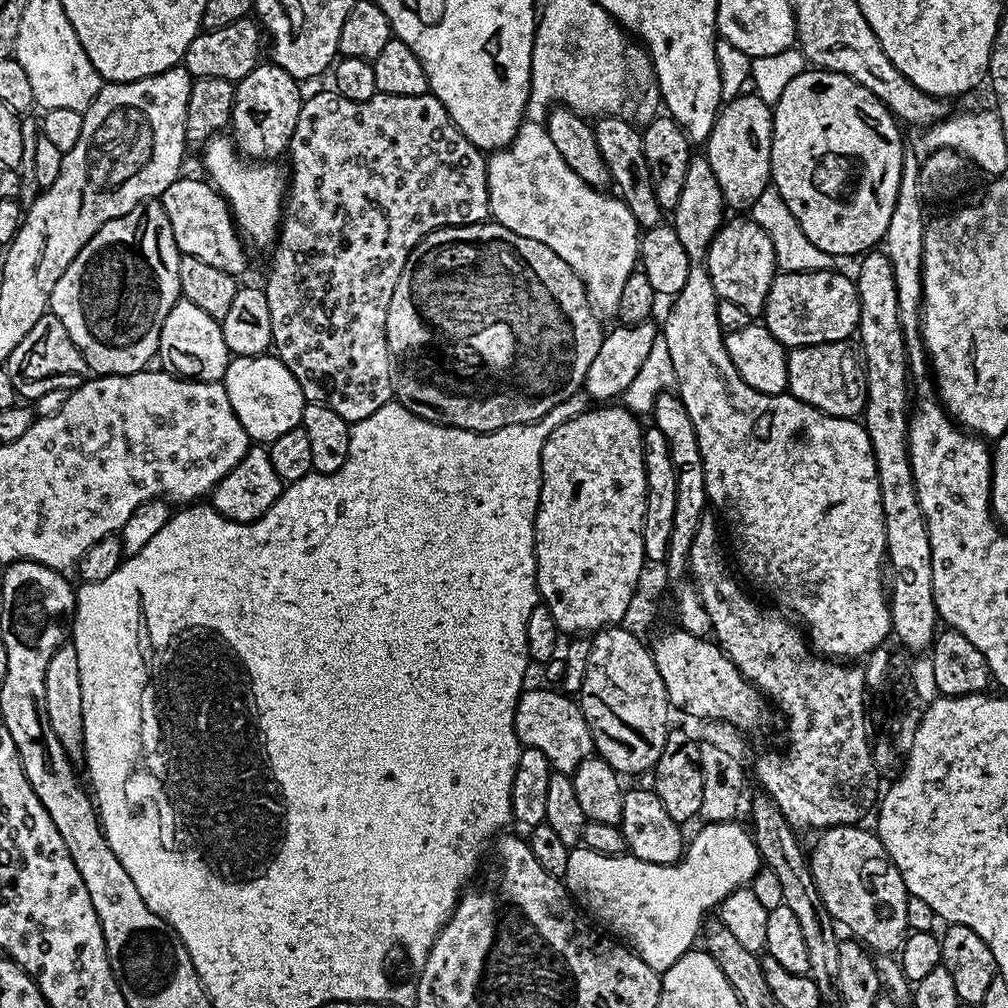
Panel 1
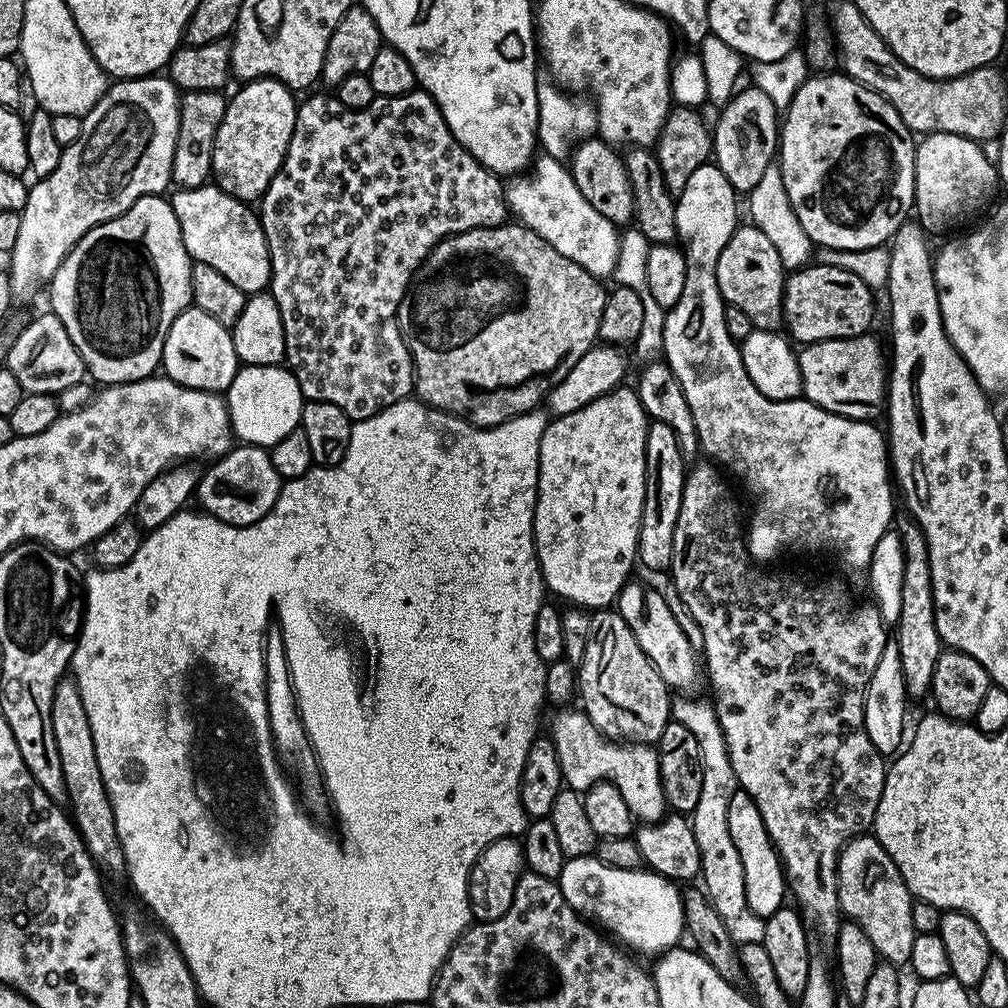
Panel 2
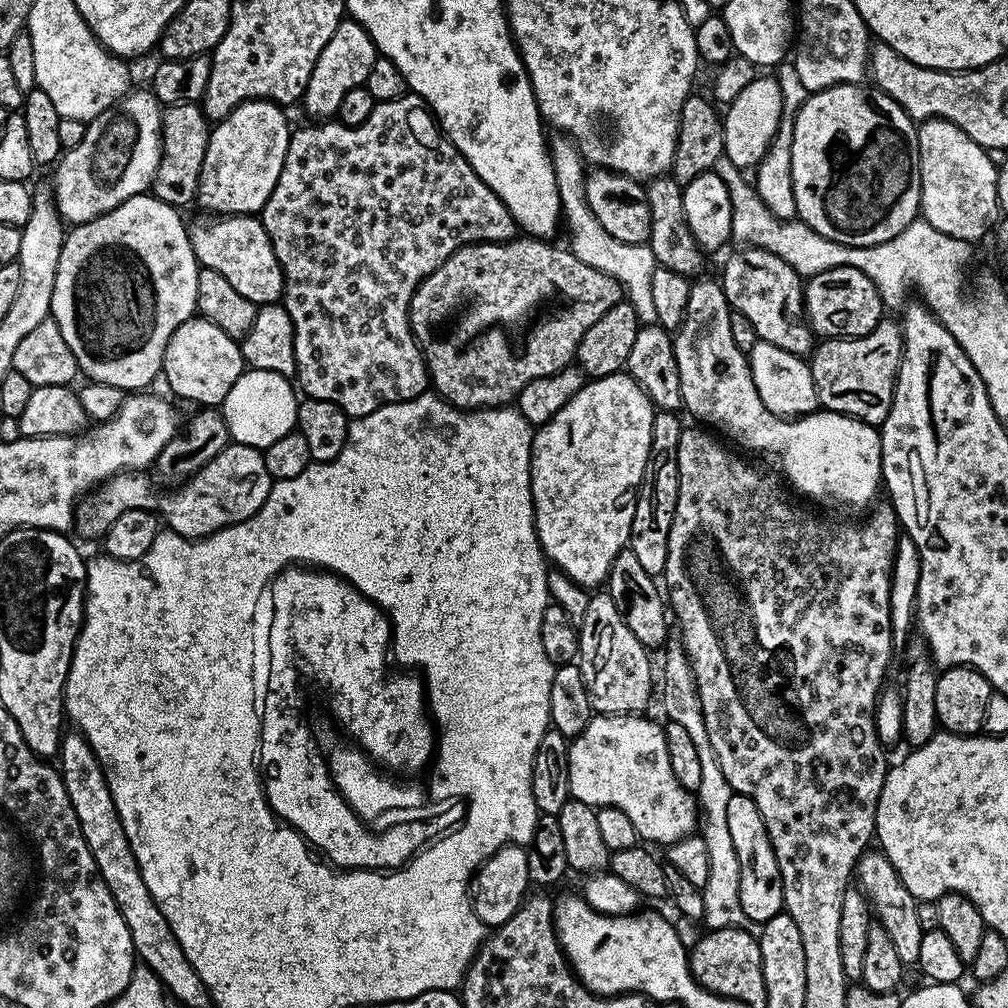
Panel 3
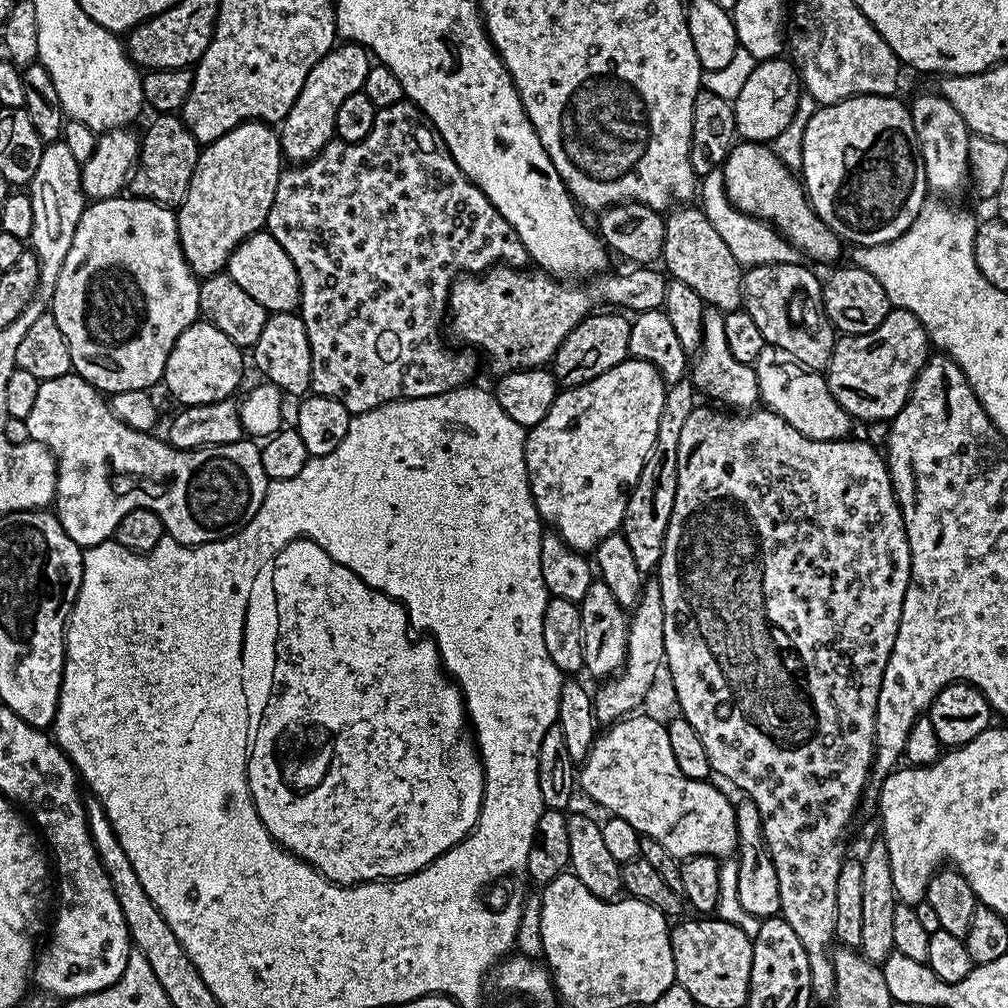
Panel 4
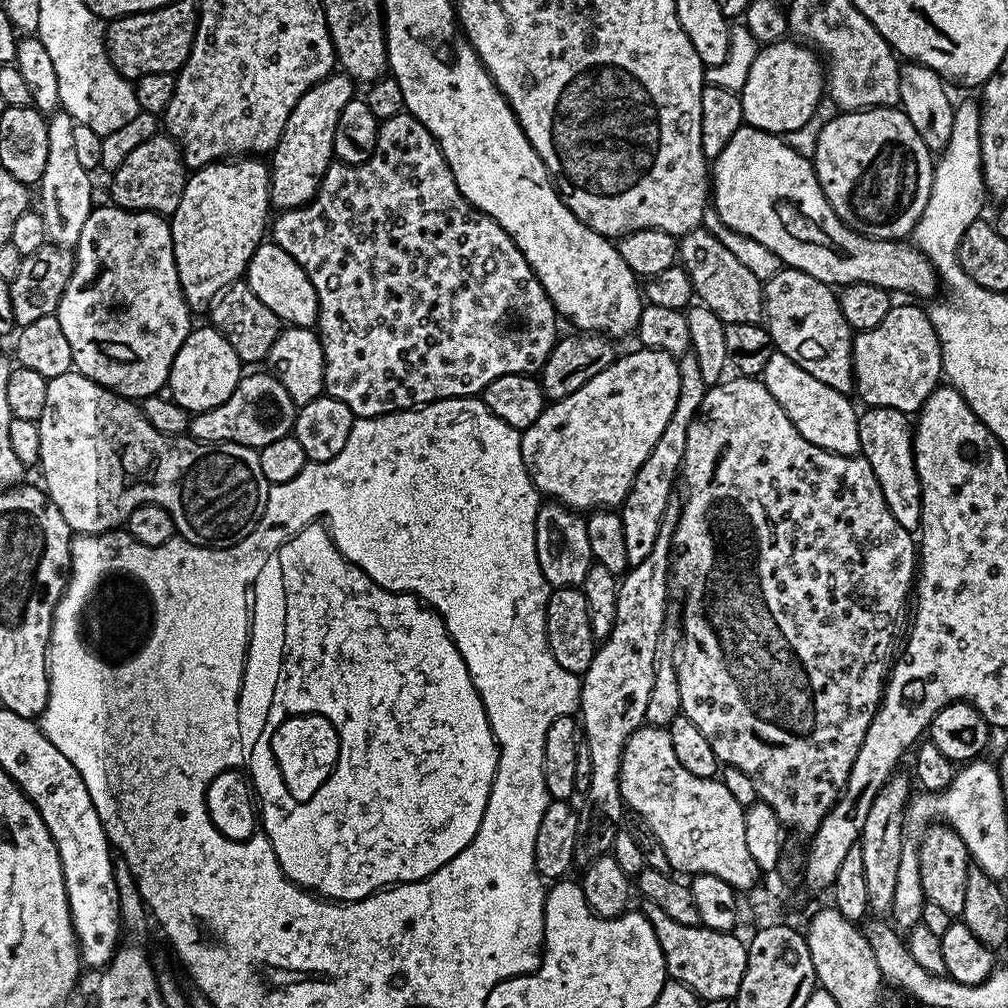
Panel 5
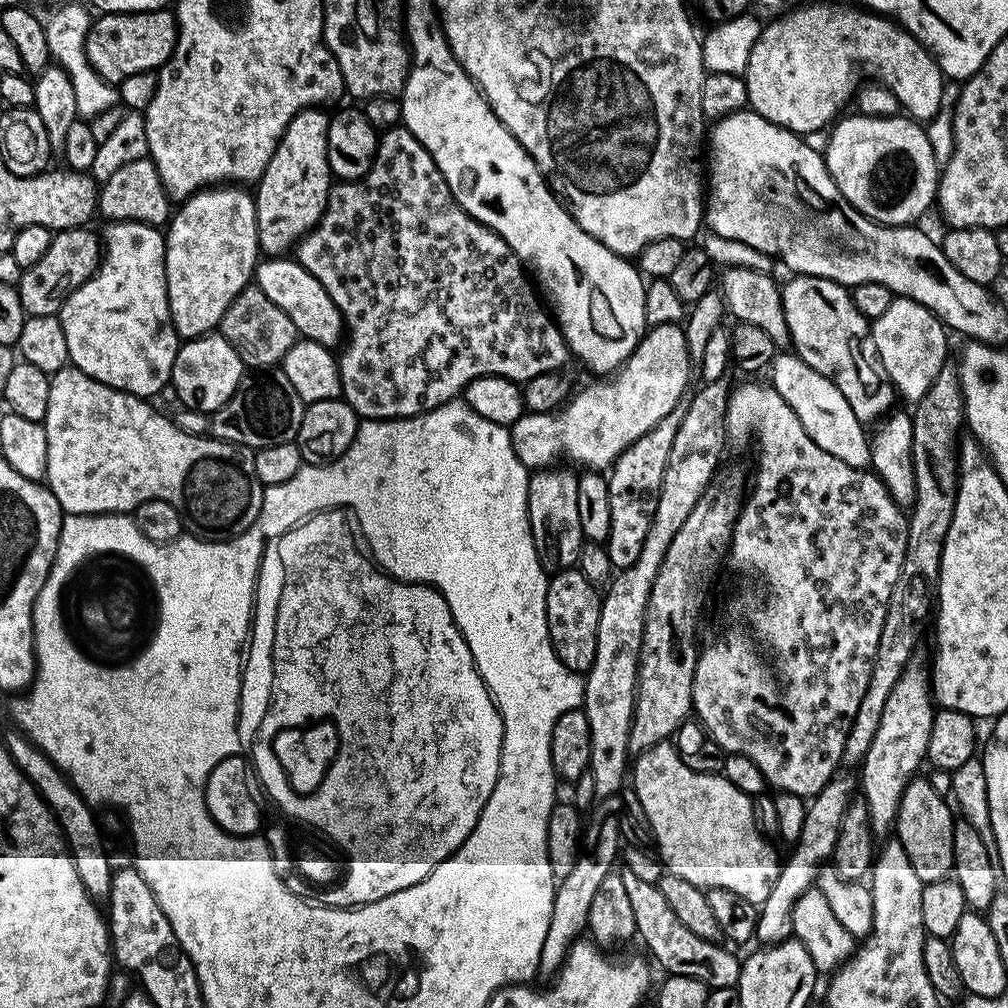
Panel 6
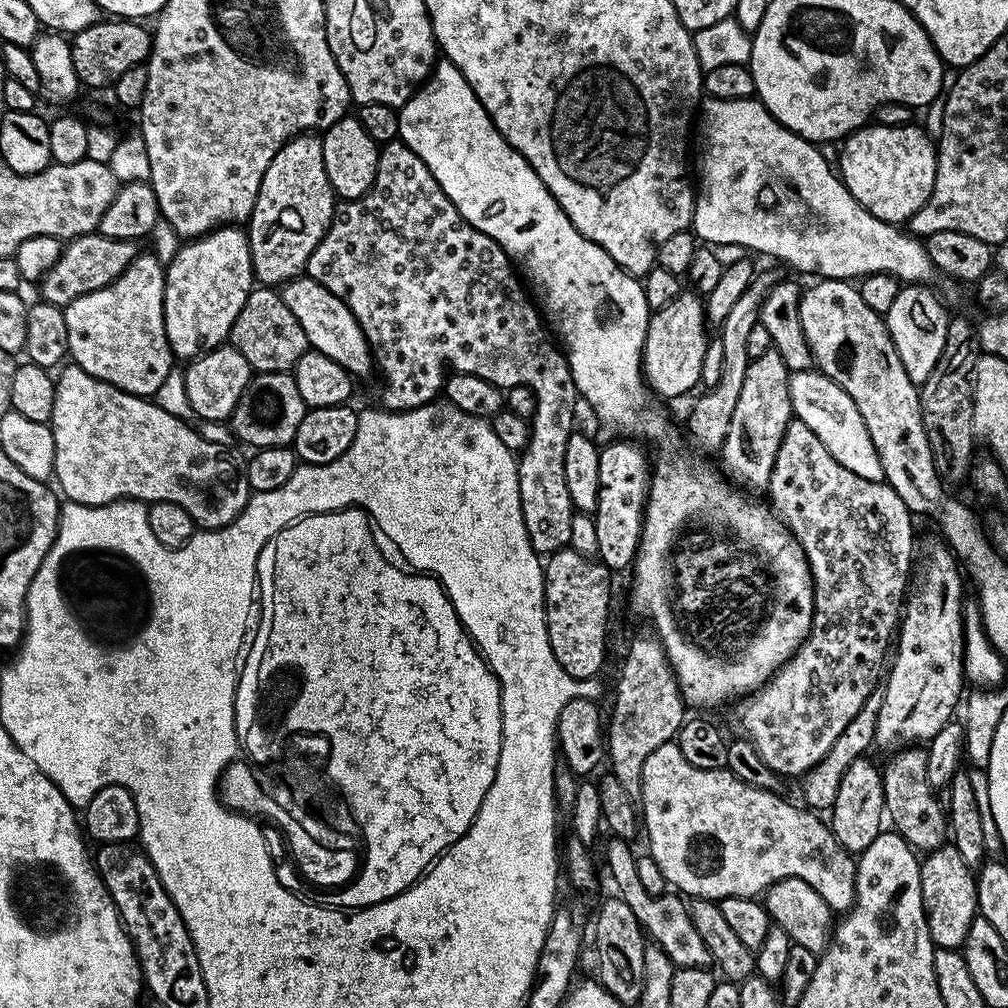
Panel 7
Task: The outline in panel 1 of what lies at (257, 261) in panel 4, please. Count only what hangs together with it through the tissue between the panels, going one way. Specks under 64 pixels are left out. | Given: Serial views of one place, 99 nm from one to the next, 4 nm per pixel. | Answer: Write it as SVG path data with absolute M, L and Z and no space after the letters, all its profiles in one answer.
M188 174L181 175L179 180L166 186L158 199L166 210L166 218L170 218L170 230L174 230L174 242L180 253L199 258L218 270L226 270L226 274L231 276L243 277L243 272L248 268L248 256L244 253L245 241L232 218L228 201L207 179L195 180Z

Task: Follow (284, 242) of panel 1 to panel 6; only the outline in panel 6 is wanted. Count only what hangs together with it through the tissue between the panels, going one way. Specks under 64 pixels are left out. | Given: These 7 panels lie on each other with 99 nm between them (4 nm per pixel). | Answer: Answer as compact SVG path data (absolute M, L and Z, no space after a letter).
M403 126L389 128L379 137L374 162L362 179L333 183L332 189L328 192L328 205L324 211L324 217L300 241L294 256L300 261L303 268L310 270L310 274L314 274L314 278L318 278L318 282L322 282L322 286L326 286L330 298L344 315L346 325L344 353L339 353L338 356L342 398L307 405L304 409L302 426L294 441L302 454L305 465L332 464L352 445L356 431L361 426L361 421L356 420L356 412L364 420L404 420L407 416L421 416L423 412L429 412L446 402L457 399L467 384L479 376L504 376L508 380L525 382L536 375L559 372L565 367L564 363L570 360L568 345L564 343L564 335L560 333L555 319L546 311L537 289L535 287L532 289L528 285L527 278L524 277L525 265L521 264L519 258L510 250L510 246L497 232L492 232L485 224L478 223L474 217L466 214L460 208L442 170L438 170L434 158L430 158L430 154L426 150L426 146L422 146L422 142L418 142L418 138L414 138L414 134L410 134L410 130Z

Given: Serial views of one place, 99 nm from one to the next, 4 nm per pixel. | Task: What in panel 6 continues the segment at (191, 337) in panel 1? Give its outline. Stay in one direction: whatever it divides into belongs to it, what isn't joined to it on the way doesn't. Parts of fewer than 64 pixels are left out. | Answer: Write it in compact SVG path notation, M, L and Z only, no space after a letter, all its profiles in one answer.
M209 334L199 336L196 340L184 340L180 349L176 351L174 366L172 367L172 379L170 381L171 391L176 391L176 396L181 400L185 409L192 409L203 413L211 414L220 409L223 404L229 400L236 387L240 385L240 380L246 374L244 363L234 354L234 346L226 342L226 338L219 334Z

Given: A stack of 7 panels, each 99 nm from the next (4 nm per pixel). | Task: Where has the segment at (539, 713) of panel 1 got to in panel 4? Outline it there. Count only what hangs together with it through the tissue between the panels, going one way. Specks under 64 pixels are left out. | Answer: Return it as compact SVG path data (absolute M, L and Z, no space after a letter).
M633 714L625 716L616 724L609 724L596 736L589 756L586 757L582 767L578 772L578 784L590 799L596 804L601 804L605 808L605 813L617 816L618 818L626 818L626 822L630 822L630 826L634 826L634 830L639 832L641 836L649 836L658 842L658 846L662 846L669 854L675 856L677 860L683 862L691 856L715 856L717 858L728 858L737 851L735 808L733 801L728 801L728 796L724 792L719 792L708 780L695 780L694 778L686 778L686 774L682 774L682 770L678 770L678 762L674 762L674 753L670 750L670 734L667 727L663 723L659 724L652 716L640 716L644 714Z

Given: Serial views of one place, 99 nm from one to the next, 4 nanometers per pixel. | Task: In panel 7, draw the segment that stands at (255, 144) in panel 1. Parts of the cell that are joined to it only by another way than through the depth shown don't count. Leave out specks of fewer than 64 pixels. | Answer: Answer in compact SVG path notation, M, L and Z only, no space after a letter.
M243 227L216 228L206 236L181 243L174 254L174 262L167 264L164 269L164 325L173 357L180 359L181 356L184 362L192 362L196 357L221 347L231 337L234 318L242 314L242 306L246 306L246 298L253 287L248 233Z

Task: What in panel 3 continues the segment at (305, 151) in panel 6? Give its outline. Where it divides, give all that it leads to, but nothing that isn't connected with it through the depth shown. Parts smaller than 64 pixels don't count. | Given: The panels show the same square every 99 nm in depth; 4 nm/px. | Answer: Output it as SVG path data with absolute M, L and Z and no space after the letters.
M351 18L341 20L334 34L330 34L330 42L326 42L322 54L318 54L318 62L314 62L310 82L302 97L305 110L312 118L335 117L338 106L342 106L342 98L366 82L366 74L370 74L370 66L374 66L377 55L370 34L360 23Z

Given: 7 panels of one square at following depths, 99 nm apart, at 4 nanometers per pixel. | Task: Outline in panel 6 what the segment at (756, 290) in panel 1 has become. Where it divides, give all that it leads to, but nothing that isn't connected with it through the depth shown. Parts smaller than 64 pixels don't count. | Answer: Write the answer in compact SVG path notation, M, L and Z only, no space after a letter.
M796 274L791 278L793 280L783 281L780 290L782 310L792 339L791 351L806 362L806 366L836 383L861 424L871 425L892 412L898 393L883 371L871 359L864 360L860 353L860 336L869 335L870 321L854 306L851 291L821 276Z

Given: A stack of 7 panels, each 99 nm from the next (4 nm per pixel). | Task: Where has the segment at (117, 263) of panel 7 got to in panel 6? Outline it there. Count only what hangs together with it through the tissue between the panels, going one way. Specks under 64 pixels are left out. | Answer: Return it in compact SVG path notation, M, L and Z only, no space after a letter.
M91 227L64 228L53 235L46 254L34 262L34 266L23 269L16 292L24 307L25 317L54 316L64 307L64 303L100 268L102 240L91 232Z

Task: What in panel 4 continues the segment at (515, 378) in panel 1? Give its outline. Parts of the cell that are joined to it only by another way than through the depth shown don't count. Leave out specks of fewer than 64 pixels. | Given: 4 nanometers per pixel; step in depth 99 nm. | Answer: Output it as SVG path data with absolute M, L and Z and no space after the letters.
M497 266L489 268L483 274L464 274L452 283L452 290L448 293L446 312L450 317L450 324L452 320L452 328L456 331L457 338L465 340L469 349L480 354L485 352L496 374L547 365L556 348L560 347L563 339L570 334L570 330L574 330L574 326L578 326L578 322L582 322L597 306L611 306L613 309L627 310L632 314L655 308L663 309L669 282L669 277L656 266L636 266L628 270L632 272L616 272L613 276L604 274L599 278L589 279L585 288L575 288L572 285L575 283L565 282L543 270L528 271L511 266Z

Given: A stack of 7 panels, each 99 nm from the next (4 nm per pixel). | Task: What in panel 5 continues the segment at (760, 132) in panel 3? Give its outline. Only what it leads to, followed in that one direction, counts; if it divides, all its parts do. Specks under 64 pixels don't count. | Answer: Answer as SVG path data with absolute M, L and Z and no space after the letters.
M785 38L775 44L765 44L754 58L754 66L750 66L746 86L739 91L744 124L763 132L793 132L806 123L810 114L814 114L825 92L821 57L807 43Z

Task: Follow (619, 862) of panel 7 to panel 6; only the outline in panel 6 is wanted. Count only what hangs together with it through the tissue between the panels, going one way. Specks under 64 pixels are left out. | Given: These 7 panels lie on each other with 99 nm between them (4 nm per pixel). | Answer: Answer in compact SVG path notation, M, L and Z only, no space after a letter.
M625 867L619 869L623 884L630 897L632 909L634 909L634 926L639 943L648 947L647 955L653 961L657 960L670 976L685 976L686 978L698 978L708 989L735 988L740 983L741 957L727 952L715 940L698 938L698 934L690 934L682 922L678 922L674 910L670 910L666 898L662 898L659 887L650 882L642 882L630 870Z

